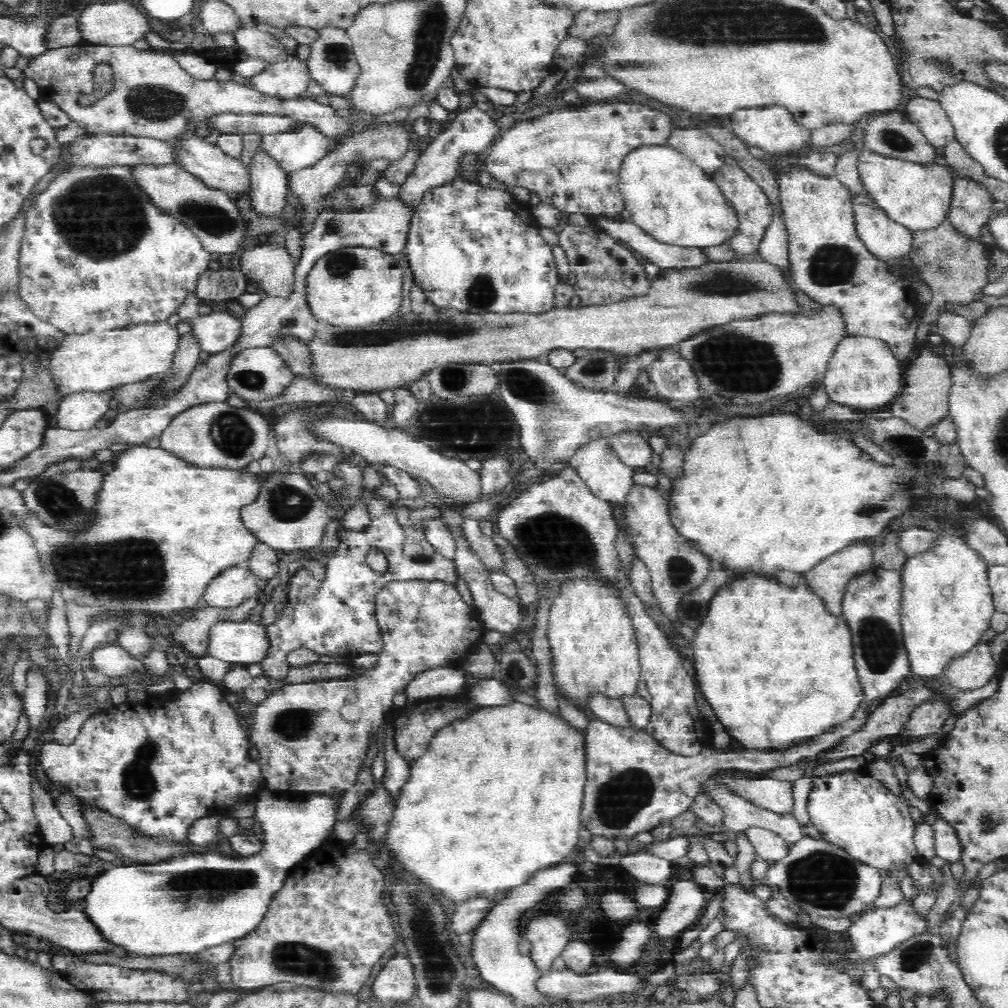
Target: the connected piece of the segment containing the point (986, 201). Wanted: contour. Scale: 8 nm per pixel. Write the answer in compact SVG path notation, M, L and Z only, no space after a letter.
M968 177L956 178L948 219L959 232L972 238L980 236L984 223L991 220L995 196L980 182Z

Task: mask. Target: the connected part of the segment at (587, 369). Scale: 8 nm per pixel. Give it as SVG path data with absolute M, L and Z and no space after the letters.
M602 349L588 351L586 356L577 358L572 368L566 369L565 375L583 386L594 390L612 389L621 372L615 352Z

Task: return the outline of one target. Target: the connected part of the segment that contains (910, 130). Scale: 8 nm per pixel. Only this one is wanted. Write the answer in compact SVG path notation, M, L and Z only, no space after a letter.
M902 108L887 114L874 114L874 116L865 120L864 126L864 134L862 134L864 151L918 164L928 164L928 162L937 160L935 147L926 140L926 137L916 128L916 125L904 114Z

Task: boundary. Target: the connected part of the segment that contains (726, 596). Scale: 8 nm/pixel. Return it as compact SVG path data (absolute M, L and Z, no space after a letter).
M756 571L738 572L732 582L726 582L711 598L708 616L702 624L691 633L692 648L695 654L696 684L699 696L713 719L720 721L730 729L730 734L746 749L784 749L793 744L814 739L817 736L830 732L843 722L848 722L858 712L865 699L863 683L857 672L855 652L851 628L842 616L836 616L827 609L824 599L818 596L806 580L801 580L798 586L790 587L780 583L775 576L760 574Z

